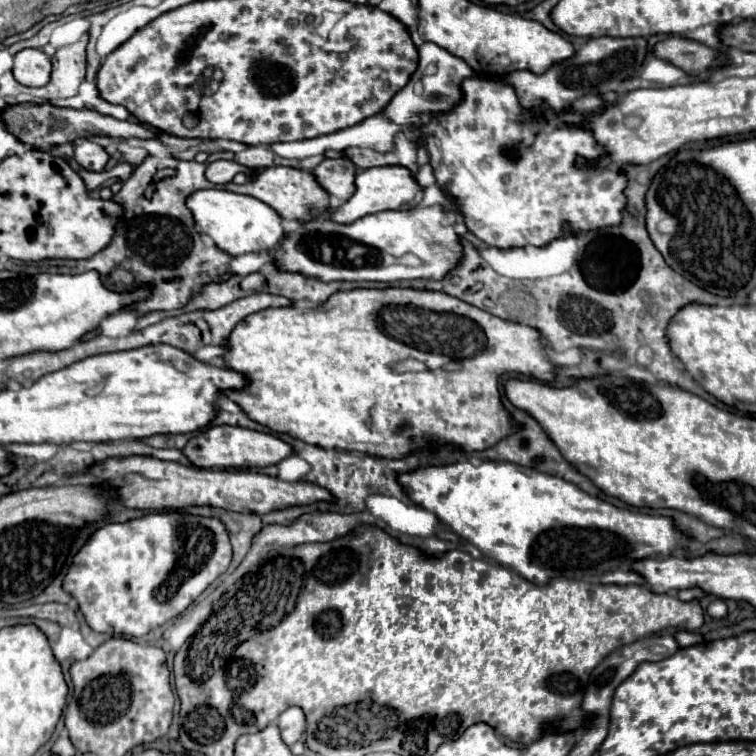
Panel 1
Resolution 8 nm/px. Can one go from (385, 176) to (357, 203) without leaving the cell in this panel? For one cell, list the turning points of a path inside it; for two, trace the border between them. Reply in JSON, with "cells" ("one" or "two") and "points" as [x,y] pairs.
{"cells":"one","points":[[382,194]]}

